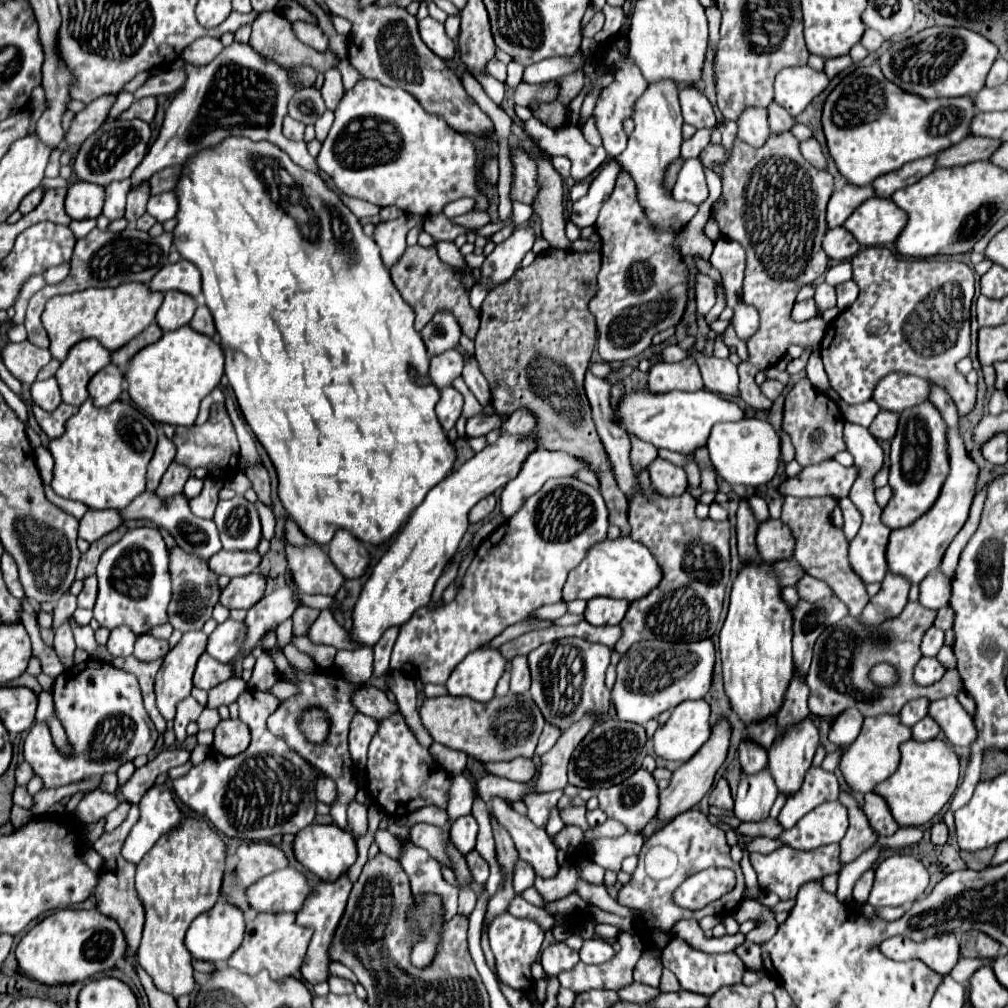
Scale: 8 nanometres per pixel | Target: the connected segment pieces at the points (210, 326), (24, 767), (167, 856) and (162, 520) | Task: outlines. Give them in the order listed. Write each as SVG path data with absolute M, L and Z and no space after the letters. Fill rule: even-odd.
M204 303L198 305L198 309L196 309L196 313L194 313L194 317L192 317L192 321L190 321L188 325L190 325L194 331L198 331L198 333L204 333L204 335L208 335L208 337L216 337L214 319L212 319L212 315L210 315L210 311L206 309Z
M26 761L22 765L18 765L18 769L16 769L16 783L18 785L26 785L32 777L34 777L34 771L30 769L30 765Z
M188 817L162 835L136 867L136 891L146 911L138 961L154 979L156 987L176 999L194 989L192 955L184 947L184 935L190 923L218 901L224 857L226 847L220 835L204 819Z
M144 491L142 495L138 495L126 509L120 511L124 521L132 521L132 519L146 519L152 521L156 527L164 527L172 533L172 537L176 539L176 543L188 551L194 553L202 559L210 559L214 553L218 553L222 549L220 537L218 537L218 529L214 525L212 519L200 519L194 517L194 513L190 513L188 507L188 497L184 493L178 493L178 497L174 497L174 501L162 501L158 499L158 495L154 491Z

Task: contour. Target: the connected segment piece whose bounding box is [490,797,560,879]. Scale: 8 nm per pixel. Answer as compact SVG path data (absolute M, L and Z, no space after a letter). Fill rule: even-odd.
M500 797L492 799L492 813L500 825L504 825L518 849L520 859L524 859L536 871L540 879L552 879L558 873L556 847L552 845L548 833L542 827L536 827L528 817L510 809Z

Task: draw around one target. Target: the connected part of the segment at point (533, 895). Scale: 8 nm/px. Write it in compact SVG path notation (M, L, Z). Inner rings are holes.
M530 887L530 889L526 889L526 891L522 893L522 897L524 897L528 903L532 903L532 905L538 905L540 909L546 909L546 901L544 901L544 899L542 899L542 895L538 893L538 889Z

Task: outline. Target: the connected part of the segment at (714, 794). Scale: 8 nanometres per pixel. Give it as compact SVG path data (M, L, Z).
M720 779L714 789L710 791L710 805L724 809L724 811L732 811L734 809L734 799L730 795L730 787L726 779Z

